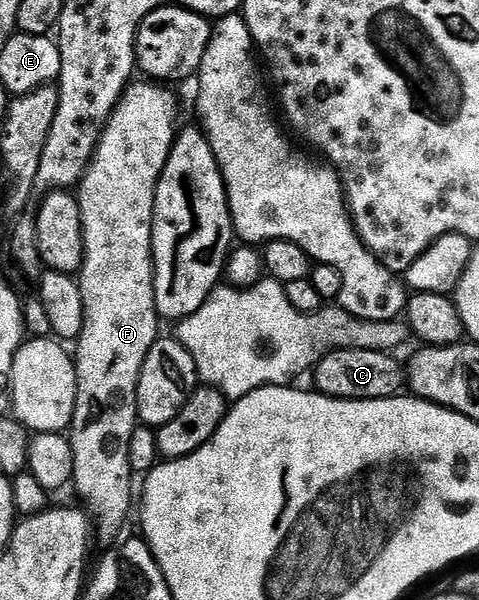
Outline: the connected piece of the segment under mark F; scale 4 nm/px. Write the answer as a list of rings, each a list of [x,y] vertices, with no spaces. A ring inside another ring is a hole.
[[[134,82],[127,87],[122,94],[122,100],[114,113],[110,115],[110,121],[106,124],[106,131],[102,133],[98,149],[94,151],[94,159],[90,161],[90,166],[86,170],[76,188],[78,205],[82,211],[82,241],[86,244],[86,257],[82,259],[80,269],[80,283],[82,285],[82,297],[84,298],[84,312],[86,314],[86,324],[82,327],[82,335],[76,341],[76,367],[78,369],[78,407],[77,415],[73,422],[73,431],[77,431],[76,438],[73,437],[74,446],[74,478],[73,487],[78,487],[78,492],[82,495],[81,503],[90,506],[89,511],[95,517],[99,516],[103,520],[102,528],[108,535],[114,536],[118,528],[114,524],[122,524],[126,520],[126,515],[132,512],[132,506],[126,502],[126,492],[132,488],[130,481],[130,442],[134,436],[136,426],[139,425],[138,419],[138,386],[139,376],[142,373],[142,363],[149,350],[159,339],[161,319],[156,306],[156,294],[154,293],[154,243],[152,242],[152,232],[154,230],[154,203],[156,202],[156,186],[162,177],[170,151],[174,145],[174,137],[178,124],[178,100],[166,88],[161,88],[161,83],[146,82],[150,84],[138,84]]]

